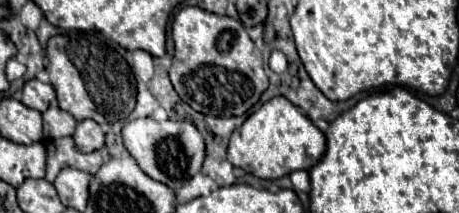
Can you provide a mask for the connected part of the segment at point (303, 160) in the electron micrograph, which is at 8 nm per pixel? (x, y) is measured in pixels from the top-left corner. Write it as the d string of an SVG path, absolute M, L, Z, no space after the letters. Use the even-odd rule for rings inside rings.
M273 97L235 129L229 141L227 159L243 171L261 179L279 179L299 169L311 169L325 151L325 133L317 129L289 99Z

